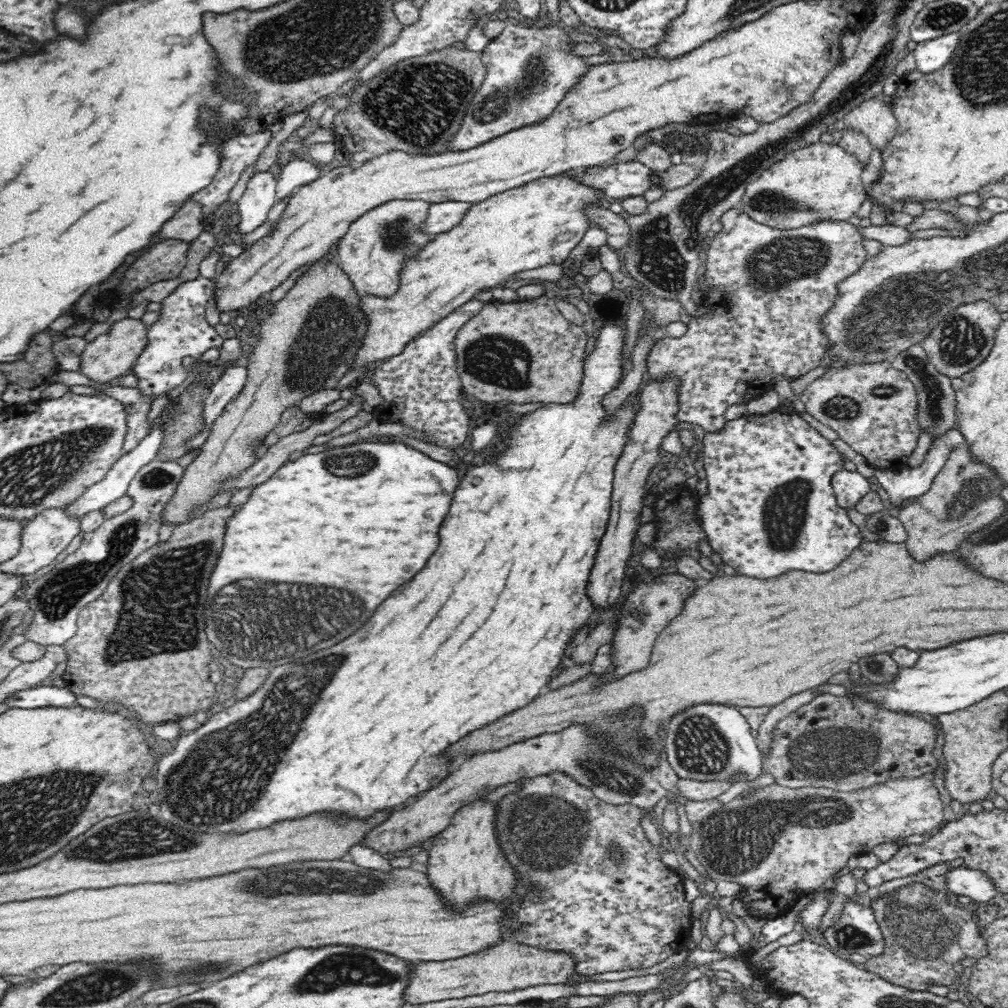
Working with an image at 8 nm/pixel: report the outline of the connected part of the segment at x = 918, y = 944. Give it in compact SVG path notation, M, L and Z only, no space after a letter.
M913 883L871 901L875 919L884 935L884 952L878 956L866 957L865 969L894 985L908 987L912 991L927 991L928 984L952 984L957 974L954 970L956 962L966 964L987 955L988 949L983 939L984 929L978 927L982 912L968 913L964 909L952 906L944 897L945 894L942 892L935 892L922 884Z

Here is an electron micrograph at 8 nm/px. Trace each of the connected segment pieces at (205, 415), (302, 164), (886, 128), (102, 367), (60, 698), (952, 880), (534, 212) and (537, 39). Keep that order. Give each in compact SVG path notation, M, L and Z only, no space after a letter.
M244 363L230 366L220 376L218 382L212 386L211 391L208 393L208 398L204 400L204 410L202 411L203 429L185 444L187 450L196 451L206 442L214 420L238 396L239 392L244 388L244 384L246 384L246 378L247 367Z
M302 158L288 161L282 168L275 186L277 200L286 198L288 195L292 196L299 186L314 182L314 180L320 178L320 172L322 170L314 162L308 162Z
M882 96L872 97L852 110L843 118L845 127L856 129L866 137L873 148L882 150L892 140L897 129L897 118L890 111Z
M127 316L111 325L105 334L100 334L91 342L87 342L80 357L79 372L94 382L114 382L118 376L130 373L130 368L134 366L147 342L148 325L142 324L140 319L131 319Z
M37 686L26 690L19 690L5 698L2 711L8 708L40 708L48 705L58 705L58 707L73 707L78 705L74 692L70 692L67 687L59 688L52 686Z
M960 865L952 870L949 868L945 878L951 892L968 896L974 902L992 902L1001 894L992 879L988 879L981 870L970 870Z
M571 171L538 178L518 188L488 197L482 202L473 203L457 225L446 232L433 235L415 257L408 257L403 262L400 287L394 296L381 298L362 294L361 309L370 326L366 326L366 336L361 340L351 368L362 368L366 364L376 365L384 359L400 354L414 337L428 331L441 318L448 316L466 302L471 302L481 291L492 289L502 281L511 281L517 272L563 263L592 226L583 208L592 203L607 205L609 202L605 194L578 182L575 178L570 178L570 173Z
M506 22L504 30L482 52L487 74L467 108L462 126L449 142L450 150L468 150L509 130L548 118L565 94L590 70L584 57L569 51L576 44L568 41L568 33L561 24L540 29Z

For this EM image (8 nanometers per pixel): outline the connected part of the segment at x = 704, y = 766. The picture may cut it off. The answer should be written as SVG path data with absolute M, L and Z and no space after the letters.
M696 704L686 708L684 712L676 714L666 724L666 754L668 762L674 769L678 778L692 779L702 782L712 782L712 780L727 780L733 784L740 781L754 781L763 776L762 756L752 732L750 725L738 708L726 704Z

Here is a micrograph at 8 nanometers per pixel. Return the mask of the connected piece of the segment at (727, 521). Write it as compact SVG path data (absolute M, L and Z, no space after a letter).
M778 409L763 415L748 414L735 420L726 421L725 425L715 433L706 432L702 440L703 462L706 470L706 480L708 481L708 492L699 496L697 502L697 513L699 523L704 529L708 542L714 552L720 554L724 563L732 566L737 573L748 574L754 578L772 578L780 576L788 570L806 570L806 572L828 572L836 568L844 558L848 558L856 546L863 543L864 537L856 523L851 521L847 510L837 503L835 492L831 485L831 478L835 472L844 469L844 459L832 441L826 439L818 433L809 423L804 421L800 414L794 411Z

